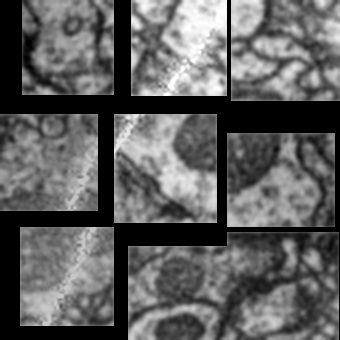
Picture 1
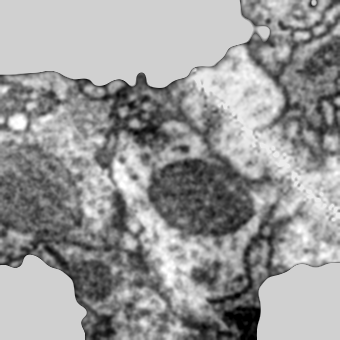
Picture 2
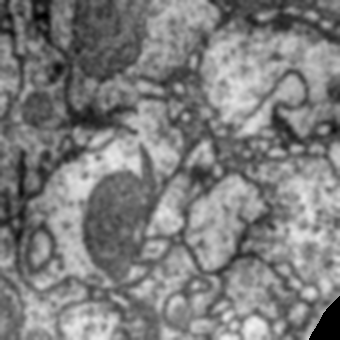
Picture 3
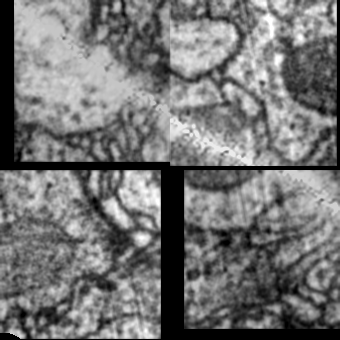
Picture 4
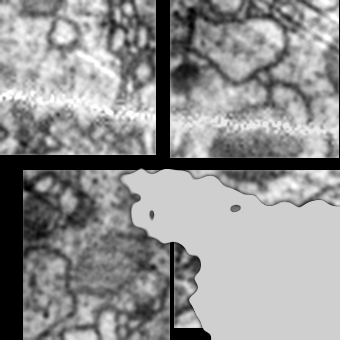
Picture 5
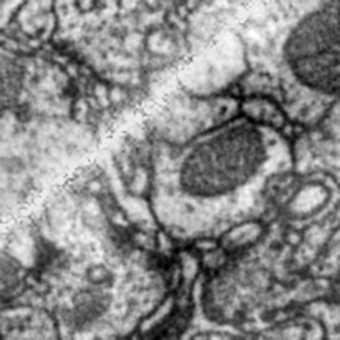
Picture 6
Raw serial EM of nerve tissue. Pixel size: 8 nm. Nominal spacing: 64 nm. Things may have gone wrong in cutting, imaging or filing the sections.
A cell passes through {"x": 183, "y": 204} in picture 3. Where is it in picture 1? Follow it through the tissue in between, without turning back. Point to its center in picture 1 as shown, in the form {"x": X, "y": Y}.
{"x": 248, "y": 67}

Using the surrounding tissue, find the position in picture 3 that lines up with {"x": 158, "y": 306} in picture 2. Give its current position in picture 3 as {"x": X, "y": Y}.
{"x": 29, "y": 181}

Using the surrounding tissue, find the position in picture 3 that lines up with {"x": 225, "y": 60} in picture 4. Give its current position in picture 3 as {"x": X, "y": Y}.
{"x": 183, "y": 250}

